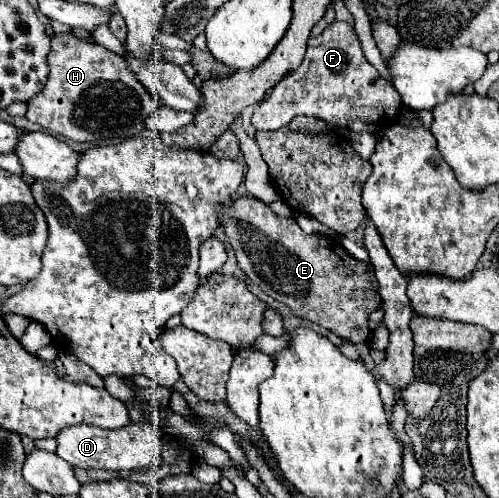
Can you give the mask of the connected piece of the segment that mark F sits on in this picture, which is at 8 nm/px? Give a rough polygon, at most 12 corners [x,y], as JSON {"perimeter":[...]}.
{"perimeter":[[347,21],[309,39],[305,73],[253,113],[277,131],[295,115],[379,133],[401,97]]}

